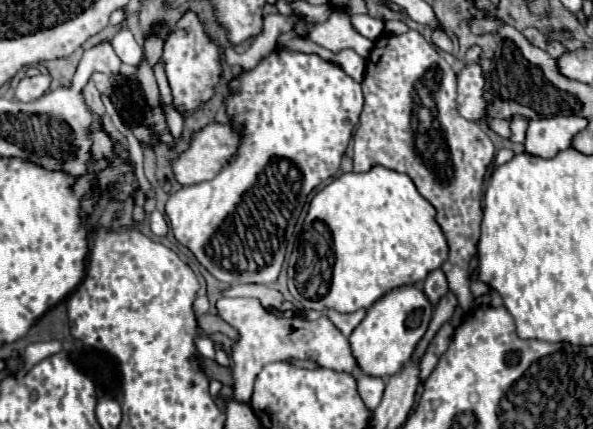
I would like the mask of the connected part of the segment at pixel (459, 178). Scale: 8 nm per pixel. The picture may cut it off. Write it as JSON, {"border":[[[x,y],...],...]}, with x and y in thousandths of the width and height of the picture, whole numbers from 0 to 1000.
{"border":[[[703,72],[680,82],[646,77],[619,133],[609,198],[616,245],[595,319],[595,389],[599,399],[622,399],[642,385],[683,403],[693,413],[703,445],[734,483],[734,515],[757,566],[757,599],[744,627],[777,720],[791,730],[798,720],[791,622],[804,594],[815,506],[815,422],[835,371],[835,343],[804,287],[771,263],[767,166]]]}

